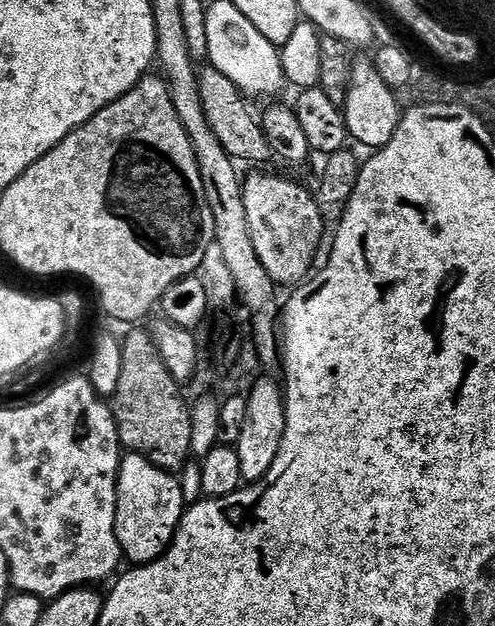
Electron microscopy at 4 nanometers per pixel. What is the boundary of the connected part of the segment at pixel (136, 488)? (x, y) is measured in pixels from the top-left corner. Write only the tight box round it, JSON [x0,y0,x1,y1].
[116,452,184,566]

